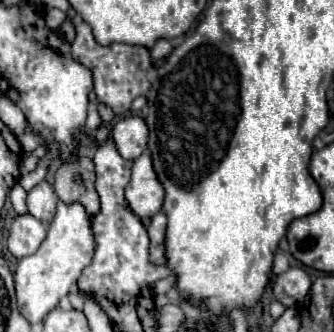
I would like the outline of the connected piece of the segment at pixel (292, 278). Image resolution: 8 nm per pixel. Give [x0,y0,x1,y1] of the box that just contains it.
[274,266,312,306]

